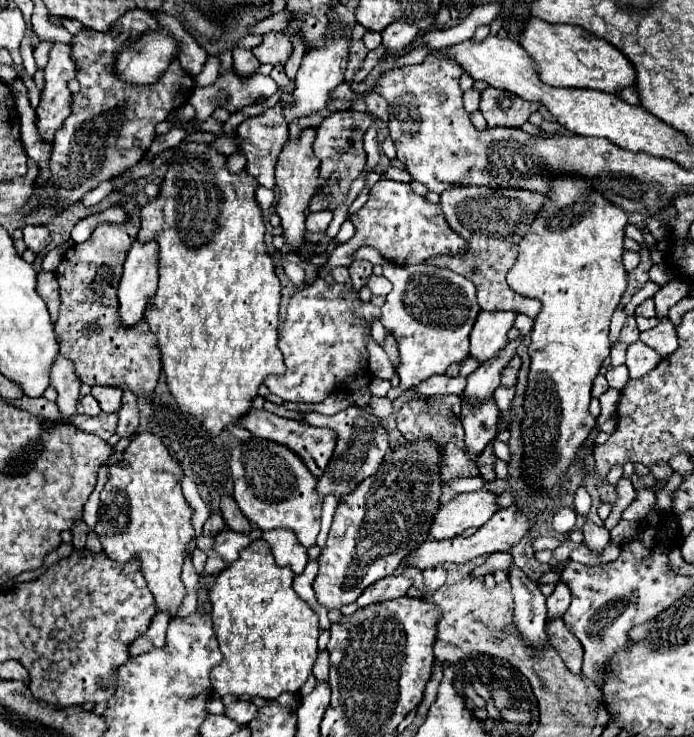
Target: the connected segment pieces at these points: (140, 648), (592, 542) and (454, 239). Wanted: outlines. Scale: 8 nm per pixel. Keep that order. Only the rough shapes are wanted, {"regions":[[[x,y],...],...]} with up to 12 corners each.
{"regions":[[[157,614],[149,630],[129,644],[129,656],[165,646],[169,614]],[[585,522],[585,546],[595,554],[611,544],[609,530]],[[381,178],[351,216],[357,232],[319,276],[361,246],[399,266],[459,254],[465,240],[439,204]]]}

